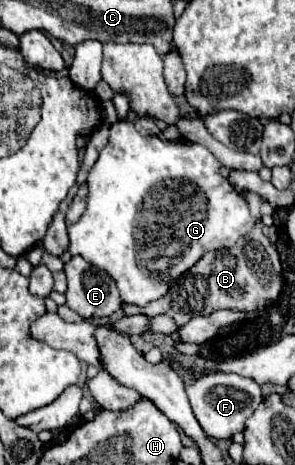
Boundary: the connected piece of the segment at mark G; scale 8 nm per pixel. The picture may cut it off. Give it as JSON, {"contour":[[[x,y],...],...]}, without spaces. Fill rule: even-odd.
{"contour":[[[118,120],[110,126],[108,144],[100,150],[88,174],[86,212],[76,224],[68,226],[68,250],[108,272],[126,304],[146,306],[164,296],[170,282],[192,268],[202,252],[232,248],[254,224],[256,220],[248,210],[248,202],[220,174],[220,162],[216,162],[208,148],[190,140],[162,142],[158,136],[140,136],[132,122]]]}

